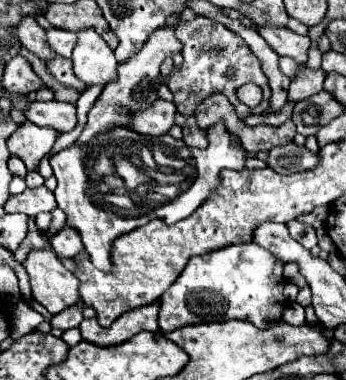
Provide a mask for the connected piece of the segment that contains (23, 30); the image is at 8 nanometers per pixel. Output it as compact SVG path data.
M25 17L17 27L17 35L21 39L21 45L25 49L29 49L33 55L37 55L41 61L47 63L47 59L51 59L51 55L55 55L55 51L51 51L51 47L47 47L45 29L41 29L35 19Z

